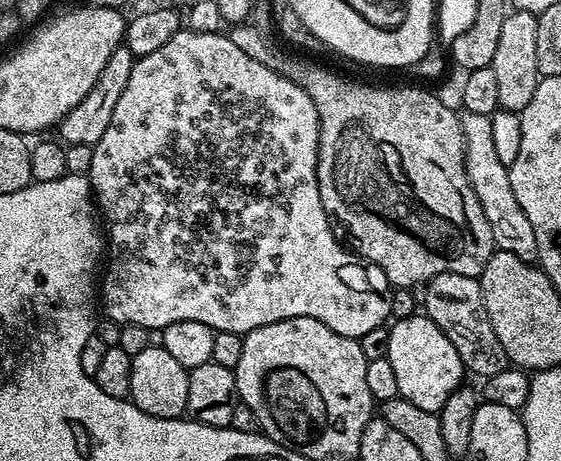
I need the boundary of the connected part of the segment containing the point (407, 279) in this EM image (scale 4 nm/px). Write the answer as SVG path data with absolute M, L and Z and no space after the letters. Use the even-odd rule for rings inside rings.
M234 23L228 29L227 35L231 42L235 42L236 48L243 50L255 62L263 62L271 70L275 70L280 76L294 80L304 92L309 95L311 102L315 104L315 114L319 114L319 150L317 154L317 185L319 186L319 198L323 202L325 212L339 233L340 239L362 261L368 262L374 269L378 268L393 288L412 288L417 284L426 285L435 274L463 274L464 276L480 277L482 270L493 256L495 245L491 234L491 225L487 223L487 214L483 214L483 206L479 206L479 198L475 198L475 190L471 190L471 182L467 178L465 169L465 135L461 129L461 116L453 113L439 97L425 88L376 88L373 84L356 84L353 80L344 80L325 68L312 68L301 60L288 60L280 56L272 43L258 35L253 26L244 23Z

